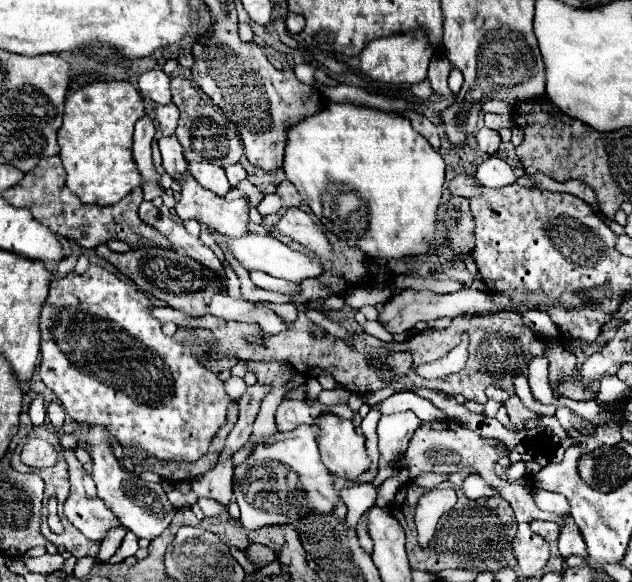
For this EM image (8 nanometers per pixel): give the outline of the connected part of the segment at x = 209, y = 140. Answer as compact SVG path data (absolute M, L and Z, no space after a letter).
M182 76L172 78L172 96L174 96L174 104L180 110L180 120L178 120L178 128L176 128L176 138L184 148L184 156L188 162L210 162L210 164L220 164L222 168L236 164L242 154L244 154L244 144L242 138L236 130L236 126L226 118L226 114L210 102L202 102L206 100L204 94L200 94L198 88L192 86L194 82Z

